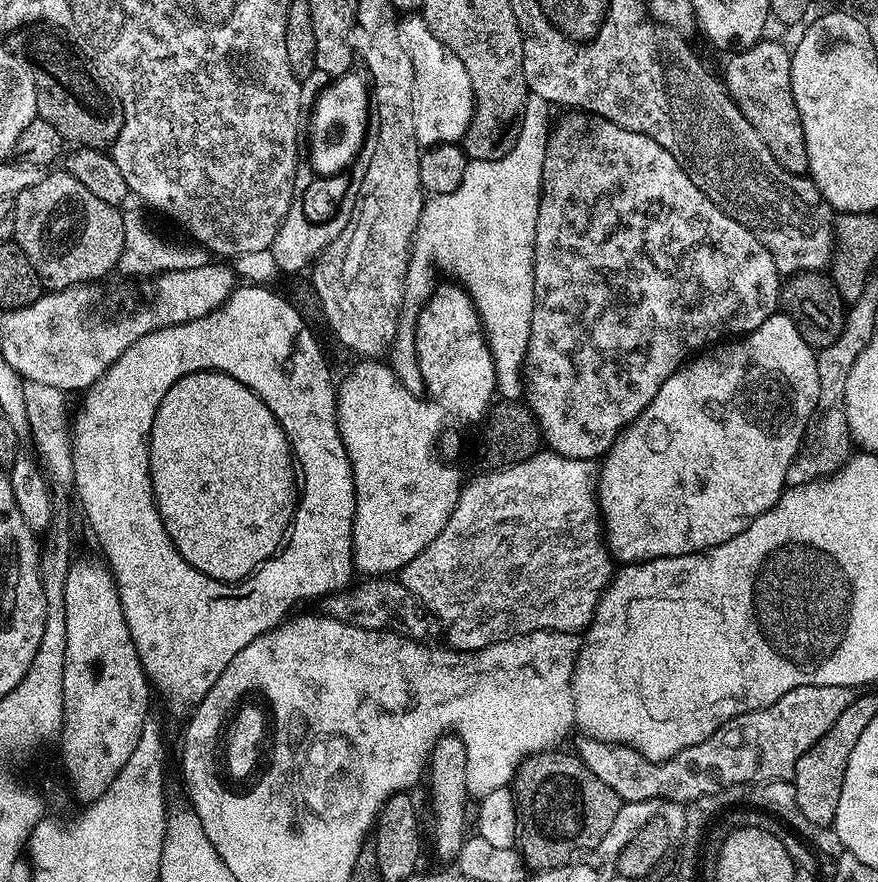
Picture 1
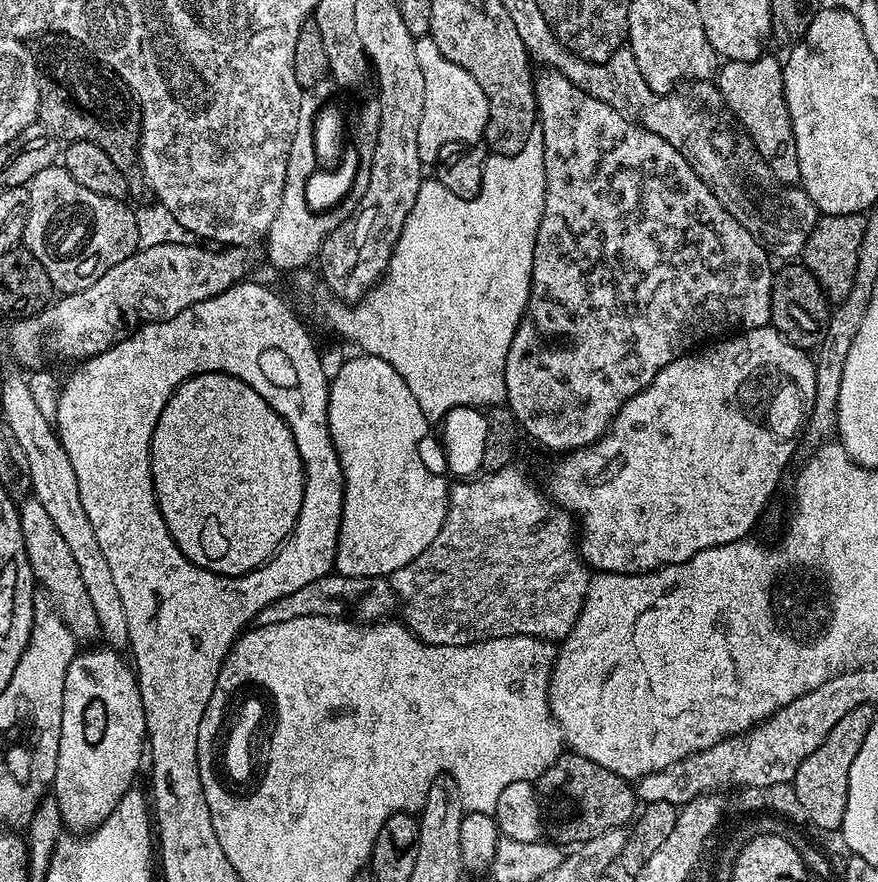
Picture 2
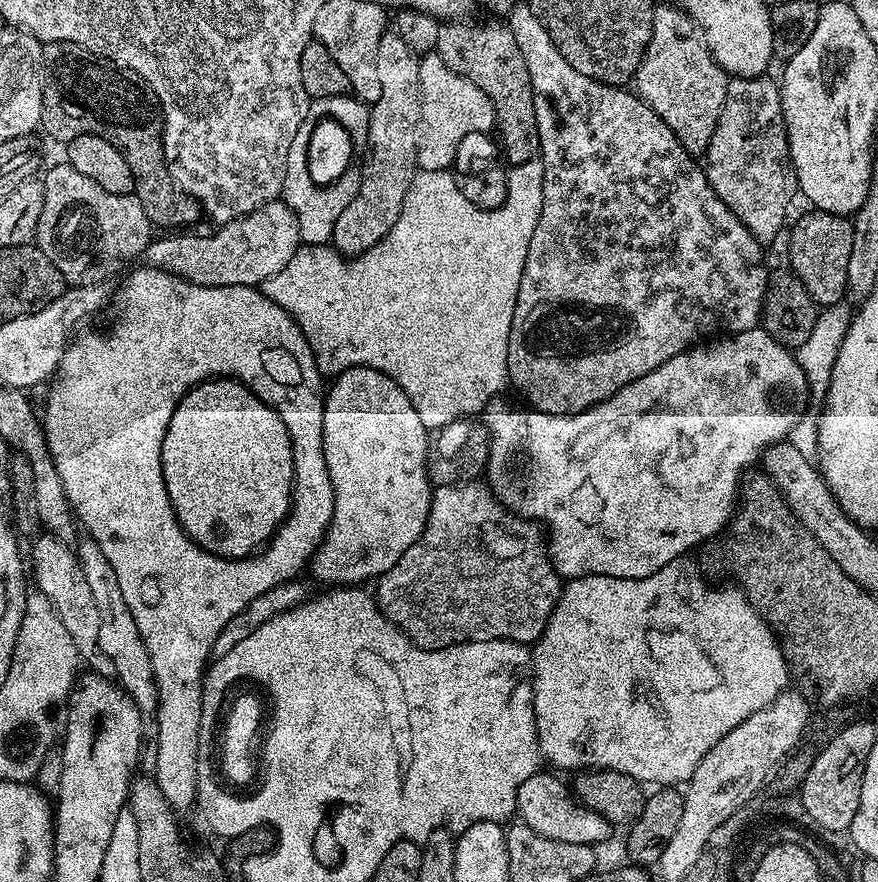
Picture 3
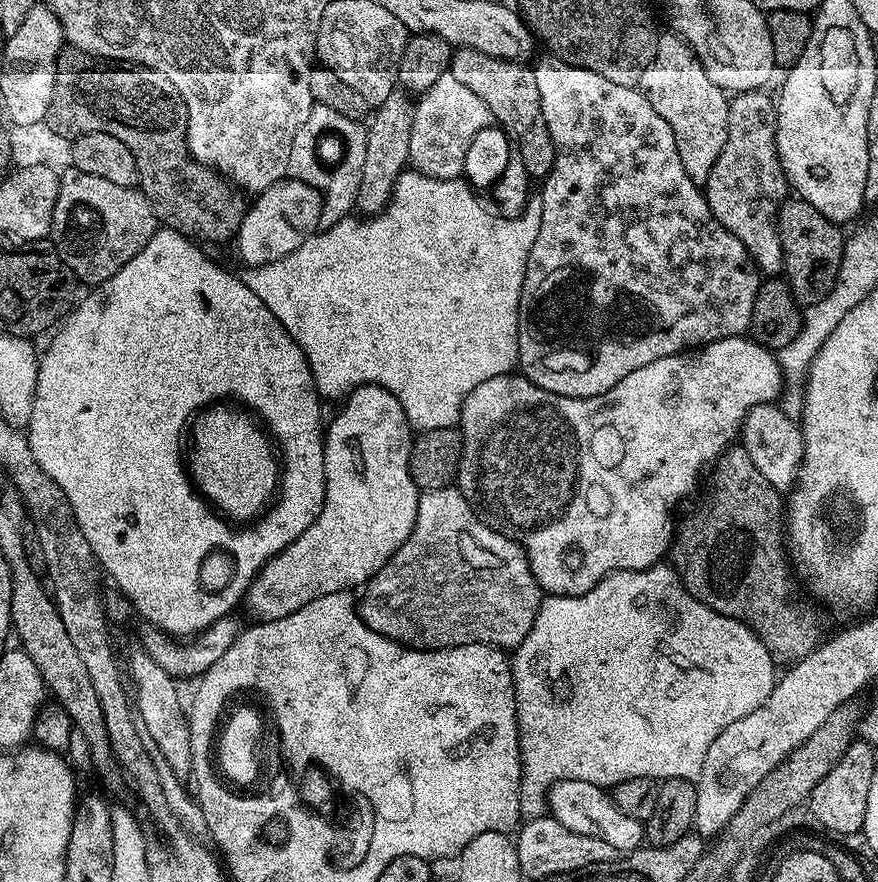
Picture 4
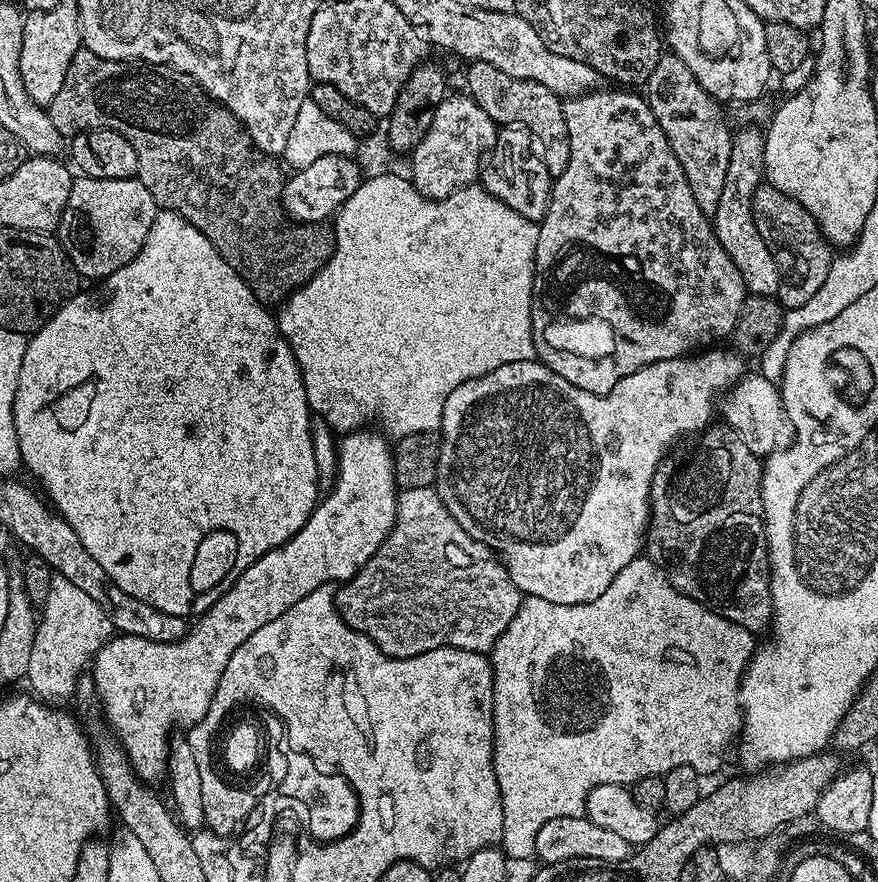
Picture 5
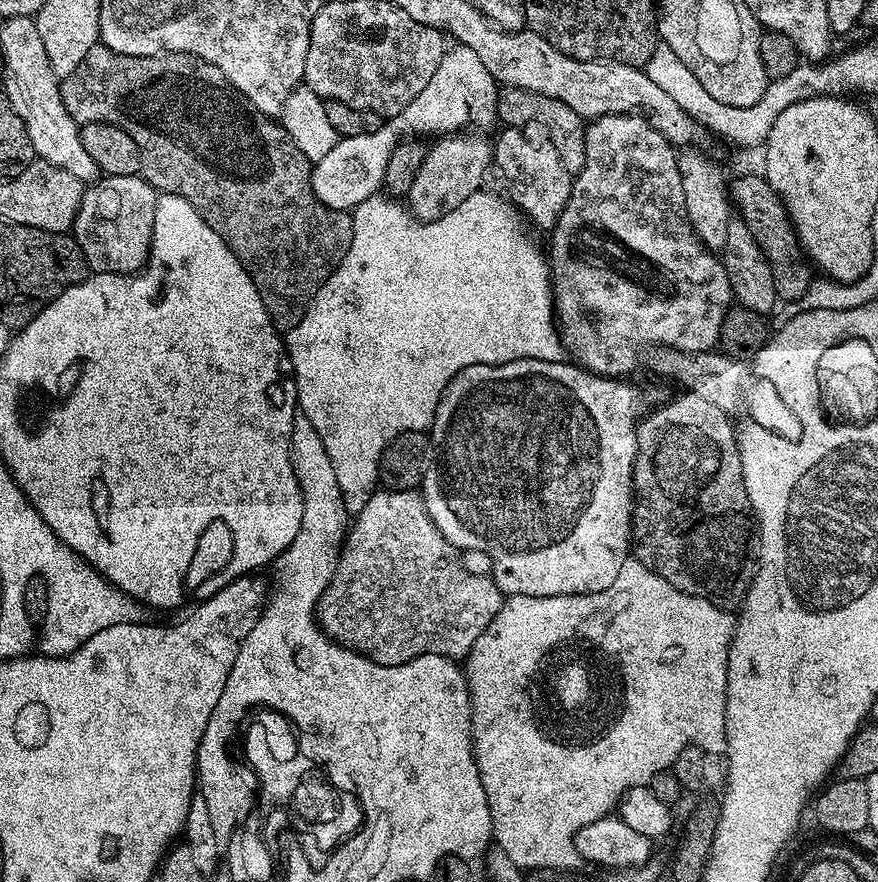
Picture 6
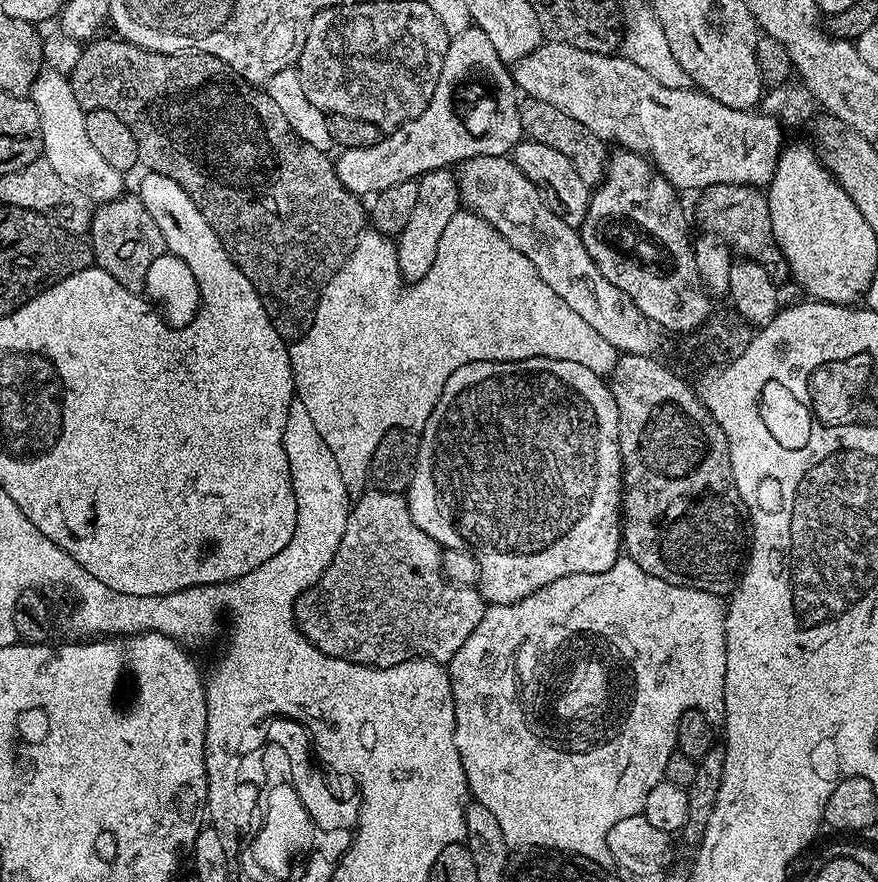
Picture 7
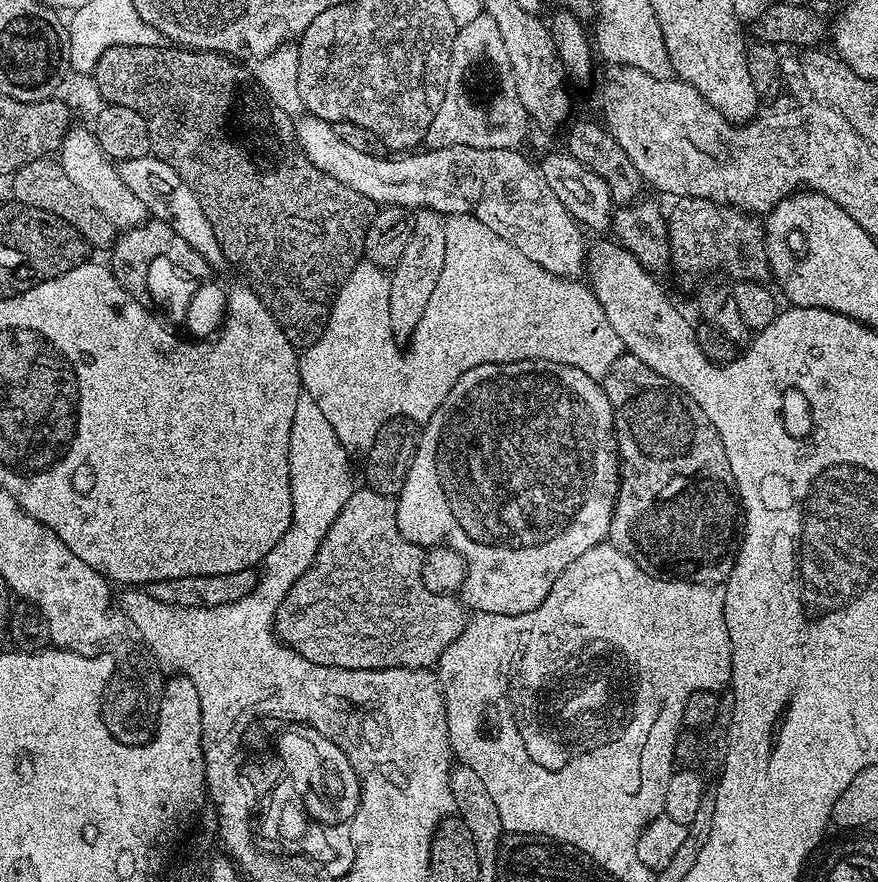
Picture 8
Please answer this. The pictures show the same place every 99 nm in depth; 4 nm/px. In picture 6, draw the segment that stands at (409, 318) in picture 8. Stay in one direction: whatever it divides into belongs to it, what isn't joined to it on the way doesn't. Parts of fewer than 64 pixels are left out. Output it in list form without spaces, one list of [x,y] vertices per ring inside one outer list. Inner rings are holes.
[[[449,134],[441,136],[436,144],[424,153],[424,161],[418,170],[418,178],[414,178],[414,186],[410,186],[406,197],[407,207],[417,220],[436,220],[442,214],[450,214],[458,202],[466,202],[466,198],[481,191],[484,175],[493,167],[493,145],[484,134]]]

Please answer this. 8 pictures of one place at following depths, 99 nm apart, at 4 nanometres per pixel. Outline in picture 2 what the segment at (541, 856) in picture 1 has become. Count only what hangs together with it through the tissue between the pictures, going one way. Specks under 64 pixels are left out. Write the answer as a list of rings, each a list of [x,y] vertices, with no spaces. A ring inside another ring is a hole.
[[[571,750],[561,754],[535,781],[535,786],[550,832],[552,828],[561,845],[579,846],[595,836],[631,825],[638,812],[636,789],[629,781]]]

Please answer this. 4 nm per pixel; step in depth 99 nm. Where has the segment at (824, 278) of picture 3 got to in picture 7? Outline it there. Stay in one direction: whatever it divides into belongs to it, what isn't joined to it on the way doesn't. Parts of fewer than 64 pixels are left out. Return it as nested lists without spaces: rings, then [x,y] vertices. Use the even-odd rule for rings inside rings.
[[[715,184],[699,189],[696,208],[704,220],[712,220],[711,227],[719,232],[737,257],[758,262],[770,274],[776,285],[789,283],[788,263],[782,250],[776,245],[774,230],[770,226],[770,206],[767,195],[761,189],[747,186],[721,186]]]

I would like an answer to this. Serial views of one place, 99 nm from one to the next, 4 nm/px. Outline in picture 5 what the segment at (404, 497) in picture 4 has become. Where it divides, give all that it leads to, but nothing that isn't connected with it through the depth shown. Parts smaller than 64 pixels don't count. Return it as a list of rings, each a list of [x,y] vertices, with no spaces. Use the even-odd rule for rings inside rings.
[[[357,430],[349,432],[339,441],[336,457],[336,475],[332,489],[317,503],[312,516],[282,546],[262,554],[240,575],[195,621],[188,635],[174,642],[154,642],[150,638],[137,636],[113,635],[96,653],[91,665],[90,675],[96,684],[99,703],[104,703],[104,712],[112,723],[115,739],[118,741],[136,775],[145,782],[163,781],[168,771],[168,750],[173,739],[172,727],[181,724],[184,730],[192,727],[210,710],[210,702],[218,690],[218,682],[222,682],[222,670],[234,658],[234,650],[254,634],[254,630],[262,630],[266,622],[274,622],[274,618],[282,618],[294,602],[302,602],[310,590],[318,590],[323,584],[339,585],[354,578],[376,551],[382,546],[384,539],[396,524],[396,497],[398,489],[394,478],[393,445],[379,431]]]

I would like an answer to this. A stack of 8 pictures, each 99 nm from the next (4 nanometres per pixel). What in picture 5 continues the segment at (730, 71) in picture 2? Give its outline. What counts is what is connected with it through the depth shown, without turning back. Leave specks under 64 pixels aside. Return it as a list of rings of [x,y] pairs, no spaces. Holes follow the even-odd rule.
[[[756,128],[737,131],[732,138],[730,167],[726,170],[722,198],[718,200],[718,210],[711,222],[718,242],[722,242],[722,250],[730,254],[730,260],[738,266],[738,274],[742,274],[742,282],[753,296],[775,296],[780,281],[778,262],[774,262],[770,246],[762,242],[762,234],[758,234],[758,226],[754,226],[754,190],[764,179],[764,132]]]

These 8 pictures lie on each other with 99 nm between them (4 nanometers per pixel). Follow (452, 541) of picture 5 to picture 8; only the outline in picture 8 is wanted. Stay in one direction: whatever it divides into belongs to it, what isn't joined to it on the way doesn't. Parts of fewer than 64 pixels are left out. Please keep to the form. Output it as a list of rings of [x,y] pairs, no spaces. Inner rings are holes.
[[[367,486],[357,487],[346,506],[342,506],[342,514],[334,518],[334,526],[330,526],[326,538],[322,538],[310,570],[282,598],[276,611],[277,636],[302,658],[318,666],[346,670],[428,670],[439,665],[446,646],[462,634],[466,609],[455,595],[443,596],[426,590],[426,582],[422,582],[424,553],[421,545],[410,542],[398,530],[393,497],[378,494]]]

